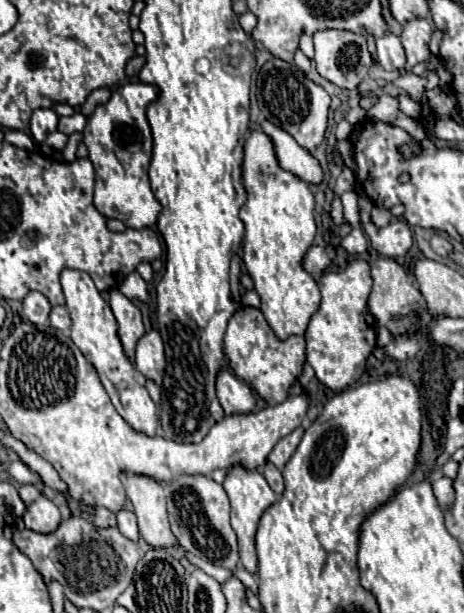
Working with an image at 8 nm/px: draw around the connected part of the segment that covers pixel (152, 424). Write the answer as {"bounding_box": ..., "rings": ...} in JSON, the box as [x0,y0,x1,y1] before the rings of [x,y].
{"bounding_box":[61,269,157,437],"rings":[[[63,269],[61,271],[61,287],[65,293],[67,309],[73,319],[71,327],[71,339],[81,349],[85,359],[95,367],[105,391],[111,397],[111,403],[115,405],[117,413],[139,433],[145,433],[149,437],[157,431],[157,407],[151,401],[147,389],[145,389],[145,377],[131,365],[131,361],[123,355],[123,347],[117,337],[117,323],[111,315],[111,307],[103,301],[99,295],[93,279],[85,271],[77,269]]]}

